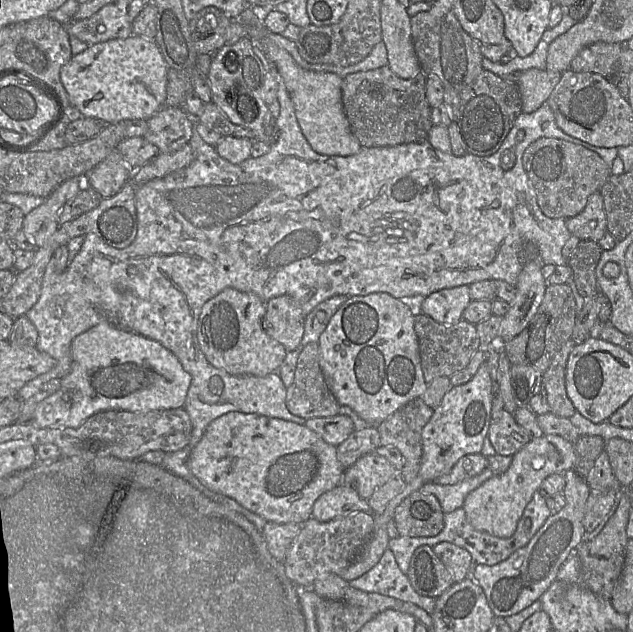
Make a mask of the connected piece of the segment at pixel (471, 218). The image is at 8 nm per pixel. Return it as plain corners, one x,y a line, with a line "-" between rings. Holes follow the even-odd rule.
270,62
271,74
278,80
277,101
280,104
280,113
276,118
276,125
279,129
279,136
275,143
270,145
267,154
258,158
249,157
240,164
232,164
220,157
215,147
207,144
195,129
199,122
198,117
188,114
193,122
193,134
188,144
191,146
194,159
186,167
172,172
162,178
151,180
141,185
135,194
135,206
137,214
137,234
128,247
116,249
106,244
101,238
94,234
86,234
84,243
66,270
58,272
56,261
52,257
46,267
42,280
41,293
36,304
25,314
38,332
36,348
48,354
56,360
56,366
47,373
41,374
26,383
17,393
24,400
31,398
39,388
54,378
62,379
69,374
72,366
71,344
80,334
97,326
103,321
111,321
122,329
144,336
148,339
159,342
166,349
171,351
181,363
183,369
191,376
191,384
188,389
183,409
188,414
192,426
192,438
189,444
190,453
200,441
206,427
215,419
229,412
240,412
245,414
257,414
271,418
278,418
304,425
306,420
295,416
286,407
287,388
283,384
277,372
265,377
254,375
232,375
222,369
212,366
202,352
198,339
198,320
204,304
226,288
234,288
239,291
254,294
264,302
281,296
291,296
301,308
304,316
307,316
318,304
324,300
336,296
360,296
372,293
387,293
394,298
411,301
417,305
420,300
436,291
453,288
461,285
471,285
479,281
505,281
516,286
519,275
523,269
523,250
526,243
534,243
540,252
545,265
568,265
568,259
562,254
562,248
570,239
572,234
566,226
566,219
547,217
540,209
534,186
526,174
523,166
523,154
525,150
540,138
557,138
570,143
580,145
596,153
596,149
584,145
584,141
572,137
563,132
557,125
554,113
546,102
539,109
532,113
522,112
505,138
499,150
488,157
478,157
466,154
457,157
453,154
444,153
432,147
428,142
409,143
398,146
384,146
362,148
359,153
351,156
327,156
316,153
304,137
294,110
293,102
289,93
280,78
275,65
-
506,151
512,151
516,155
516,163
512,169
505,171
500,166
502,155

